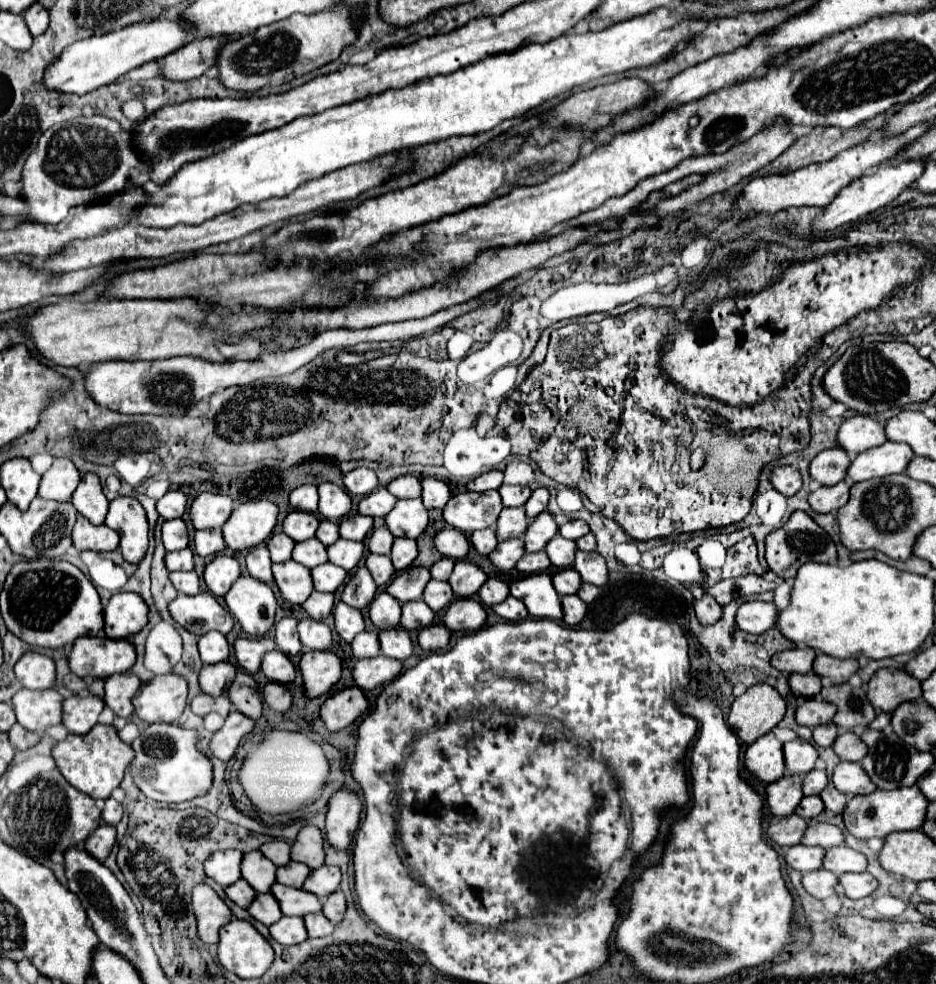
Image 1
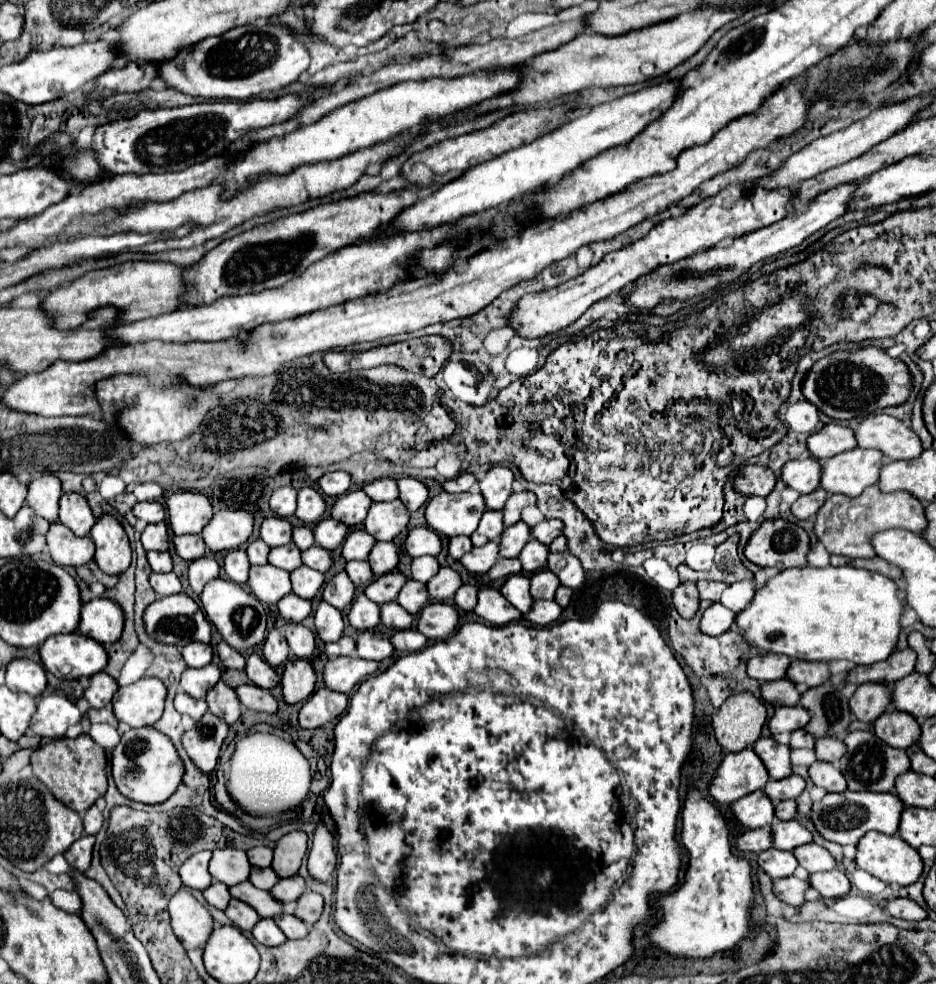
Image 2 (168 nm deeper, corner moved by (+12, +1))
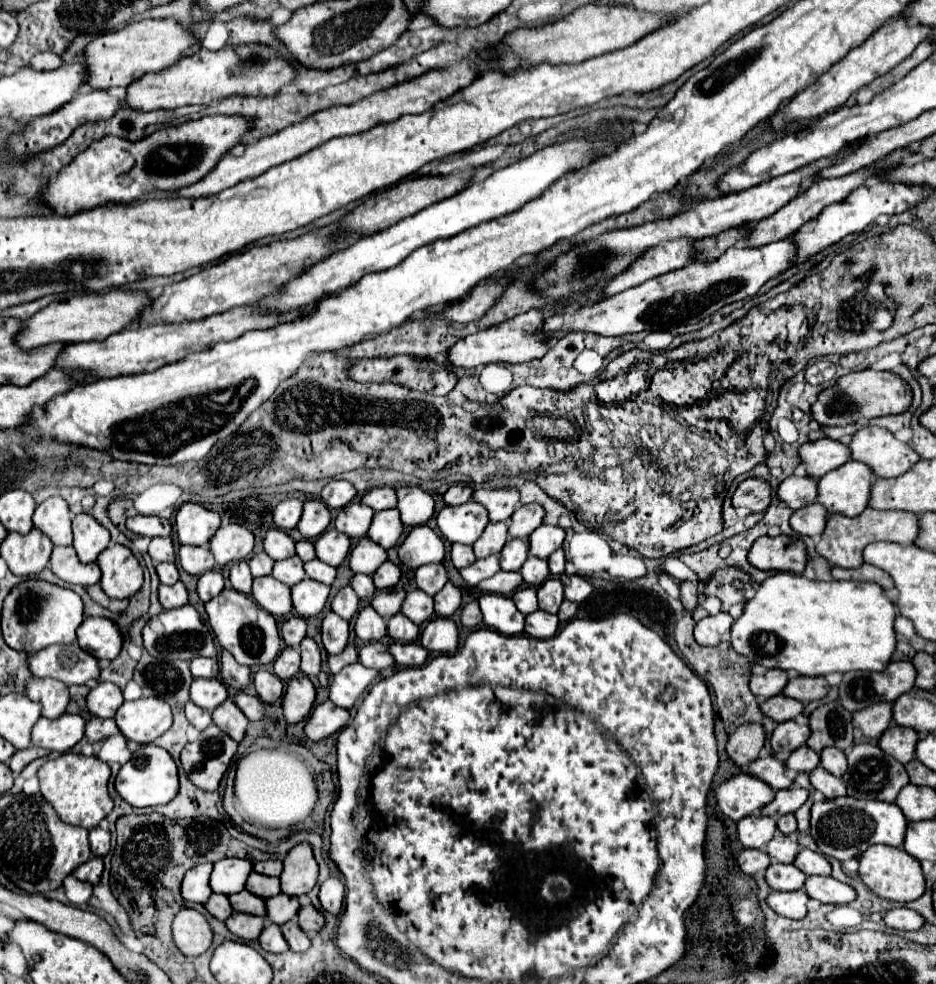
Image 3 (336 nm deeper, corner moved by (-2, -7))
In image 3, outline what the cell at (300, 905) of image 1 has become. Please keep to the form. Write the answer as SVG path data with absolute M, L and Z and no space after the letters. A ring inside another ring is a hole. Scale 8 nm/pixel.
M242 890L242 892L234 894L234 896L228 896L228 900L230 900L230 906L234 908L234 912L246 912L246 914L252 912L256 916L266 916L264 900L250 894L250 892L246 892L246 890Z

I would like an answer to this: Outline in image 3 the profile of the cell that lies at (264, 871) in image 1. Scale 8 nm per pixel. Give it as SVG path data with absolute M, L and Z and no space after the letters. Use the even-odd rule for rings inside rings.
M226 858L220 860L218 864L214 864L212 874L210 874L210 888L212 892L218 894L236 894L240 890L244 890L246 878L252 872L252 864L248 860L240 860L240 858Z

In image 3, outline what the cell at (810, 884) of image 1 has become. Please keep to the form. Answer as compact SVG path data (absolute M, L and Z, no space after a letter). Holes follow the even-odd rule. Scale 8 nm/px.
M804 890L794 892L770 892L766 898L766 904L780 916L786 918L804 918L806 916L806 902L808 894Z

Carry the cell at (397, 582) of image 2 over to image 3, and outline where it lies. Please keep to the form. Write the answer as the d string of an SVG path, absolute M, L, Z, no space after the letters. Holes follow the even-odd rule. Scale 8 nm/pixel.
M382 590L382 592L376 592L376 596L370 600L370 606L378 610L382 618L388 620L390 616L400 612L404 596L406 596L404 590Z

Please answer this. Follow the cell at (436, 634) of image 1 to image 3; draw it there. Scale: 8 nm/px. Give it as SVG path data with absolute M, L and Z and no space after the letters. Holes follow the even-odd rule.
M392 642L388 646L388 652L394 656L394 662L402 668L408 666L422 666L428 658L428 650L422 648L418 642L402 644L402 642Z

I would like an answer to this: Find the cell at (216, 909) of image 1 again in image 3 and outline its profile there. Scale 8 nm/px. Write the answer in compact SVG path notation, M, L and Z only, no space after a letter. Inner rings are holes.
M182 908L172 922L174 944L188 958L204 954L212 944L212 936L214 934L206 918L192 908Z

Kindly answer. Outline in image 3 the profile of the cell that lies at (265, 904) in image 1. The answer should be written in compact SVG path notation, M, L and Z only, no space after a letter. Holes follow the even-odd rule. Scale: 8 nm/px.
M234 912L224 924L226 924L226 928L232 932L232 934L236 934L238 938L242 938L242 940L256 940L258 936L260 936L260 932L262 932L262 928L264 928L264 922L266 920L262 920L262 916L252 916L252 914L238 914L238 912Z

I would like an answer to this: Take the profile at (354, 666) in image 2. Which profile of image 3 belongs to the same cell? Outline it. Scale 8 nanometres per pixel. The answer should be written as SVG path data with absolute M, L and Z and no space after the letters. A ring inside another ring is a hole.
M354 662L346 668L342 668L332 684L330 684L330 700L340 708L352 708L358 700L358 696L372 684L372 680L378 676L372 668L362 668L360 662Z

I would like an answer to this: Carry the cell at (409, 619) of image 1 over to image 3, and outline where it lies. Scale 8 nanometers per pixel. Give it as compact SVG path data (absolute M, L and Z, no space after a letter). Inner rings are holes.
M394 614L388 622L386 622L386 628L388 628L388 636L392 640L398 640L398 642L414 642L418 640L418 626L414 626L406 616L402 614Z

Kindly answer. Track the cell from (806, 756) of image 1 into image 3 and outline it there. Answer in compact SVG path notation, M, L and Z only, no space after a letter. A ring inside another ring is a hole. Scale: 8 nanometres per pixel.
M774 756L754 760L752 764L746 766L746 772L758 776L760 780L766 780L766 784L770 784L770 788L774 788L774 790L782 790L792 784L792 780L784 774L786 772L784 762L776 760Z

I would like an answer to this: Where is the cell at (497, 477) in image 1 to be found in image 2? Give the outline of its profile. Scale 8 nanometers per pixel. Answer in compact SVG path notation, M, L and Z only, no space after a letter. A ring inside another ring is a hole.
M464 472L464 474L460 474L460 476L456 476L456 478L448 480L448 482L444 482L442 488L444 488L446 492L450 492L450 494L456 494L456 492L468 492L468 490L476 484L476 480L478 480L478 478L476 478L474 474Z

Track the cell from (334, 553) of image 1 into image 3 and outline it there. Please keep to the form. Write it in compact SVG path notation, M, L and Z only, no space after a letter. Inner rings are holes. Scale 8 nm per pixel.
M310 560L310 562L306 562L306 564L304 564L304 572L306 572L308 578L312 578L312 580L316 580L316 582L322 582L322 584L326 584L326 586L330 586L330 584L334 582L334 578L336 578L336 568L328 566L328 564L320 562L320 560Z

